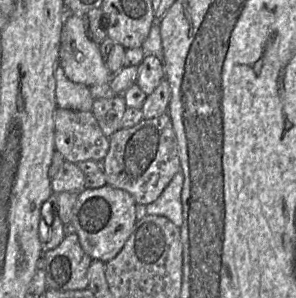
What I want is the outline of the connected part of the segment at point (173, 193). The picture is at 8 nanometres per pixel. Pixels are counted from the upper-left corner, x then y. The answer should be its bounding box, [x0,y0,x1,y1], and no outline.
[146,170,184,228]

